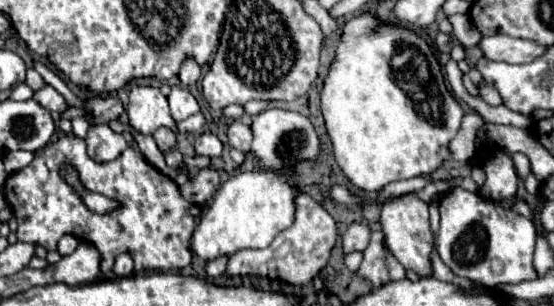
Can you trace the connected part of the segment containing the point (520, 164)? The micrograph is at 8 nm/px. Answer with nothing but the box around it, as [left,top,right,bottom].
[511,154,531,180]

